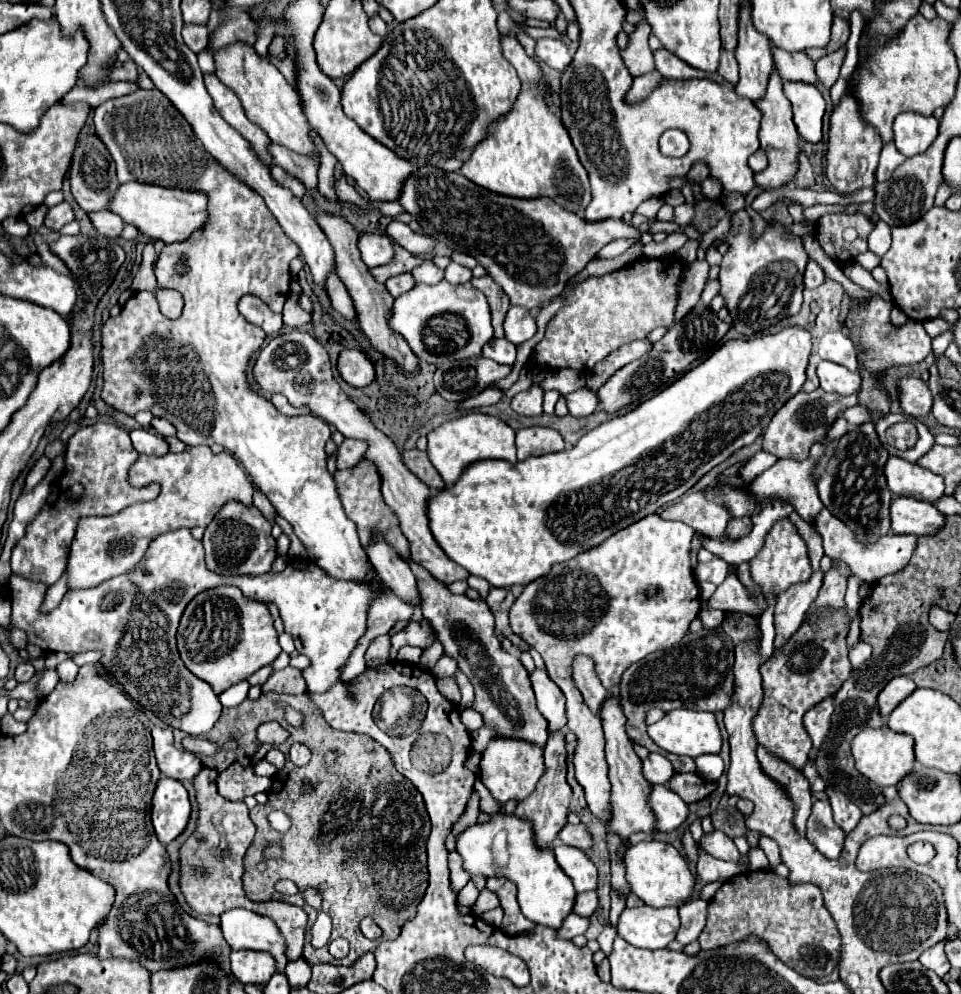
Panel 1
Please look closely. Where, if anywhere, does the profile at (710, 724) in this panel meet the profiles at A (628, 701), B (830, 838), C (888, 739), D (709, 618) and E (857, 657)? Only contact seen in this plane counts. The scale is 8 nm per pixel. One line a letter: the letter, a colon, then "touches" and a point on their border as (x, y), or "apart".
A: touches (664, 749)
B: apart
C: apart
D: apart
E: apart

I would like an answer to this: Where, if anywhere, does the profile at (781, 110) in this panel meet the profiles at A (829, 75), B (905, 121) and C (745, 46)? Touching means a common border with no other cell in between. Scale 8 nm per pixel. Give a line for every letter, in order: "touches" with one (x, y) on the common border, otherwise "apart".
A: apart
B: apart
C: touches (766, 87)

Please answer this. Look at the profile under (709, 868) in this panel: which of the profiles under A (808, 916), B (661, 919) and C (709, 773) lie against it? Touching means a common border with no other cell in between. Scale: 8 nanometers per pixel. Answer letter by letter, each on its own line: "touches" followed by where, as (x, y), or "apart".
A: touches (735, 874)
B: apart
C: apart

